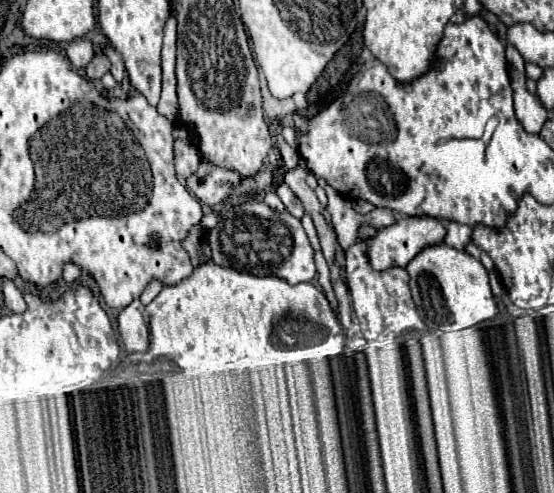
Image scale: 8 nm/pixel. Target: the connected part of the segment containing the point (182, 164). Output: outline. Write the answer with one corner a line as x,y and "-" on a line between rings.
174,142
174,166
176,166
176,174
188,178
190,174
196,172
200,164
198,152
194,148
194,144
190,142

